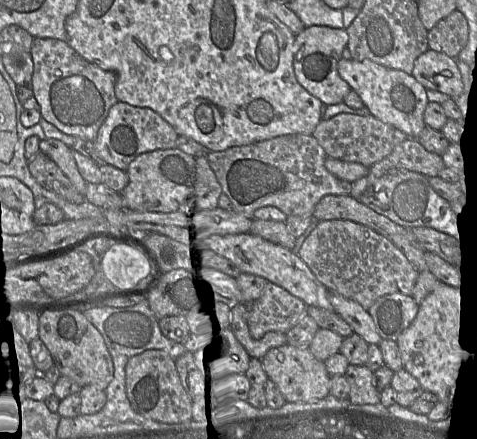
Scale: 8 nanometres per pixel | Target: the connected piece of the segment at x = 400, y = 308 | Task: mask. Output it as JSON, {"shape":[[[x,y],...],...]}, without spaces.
{"shape":[[[392,293],[377,299],[368,311],[381,337],[397,340],[415,319],[419,306],[412,295]]]}

